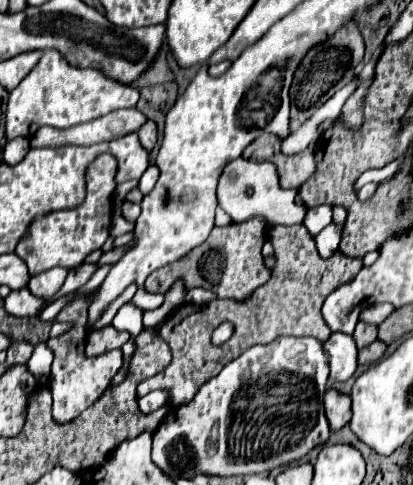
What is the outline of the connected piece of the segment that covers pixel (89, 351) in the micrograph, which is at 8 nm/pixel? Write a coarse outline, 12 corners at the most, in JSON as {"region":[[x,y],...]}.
{"region":[[114,326],[92,332],[86,340],[86,356],[100,356],[122,348],[128,332]]}

